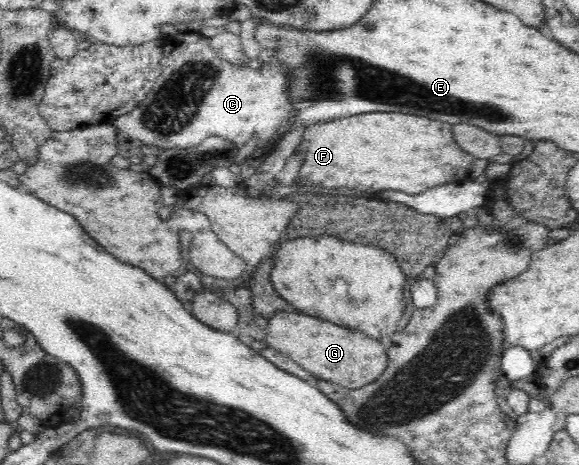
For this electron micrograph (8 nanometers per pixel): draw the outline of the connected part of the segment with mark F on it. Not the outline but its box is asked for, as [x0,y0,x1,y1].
[297,113,473,195]

